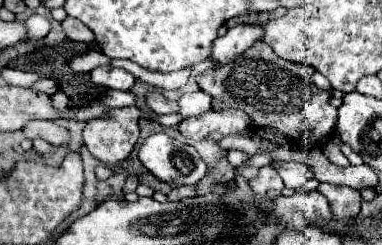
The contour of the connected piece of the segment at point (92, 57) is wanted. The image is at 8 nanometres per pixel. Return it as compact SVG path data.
M90 50L88 54L84 56L76 56L70 60L70 68L74 72L92 72L96 66L102 66L102 64L110 64L112 58L106 58L102 52L96 52L96 50Z

